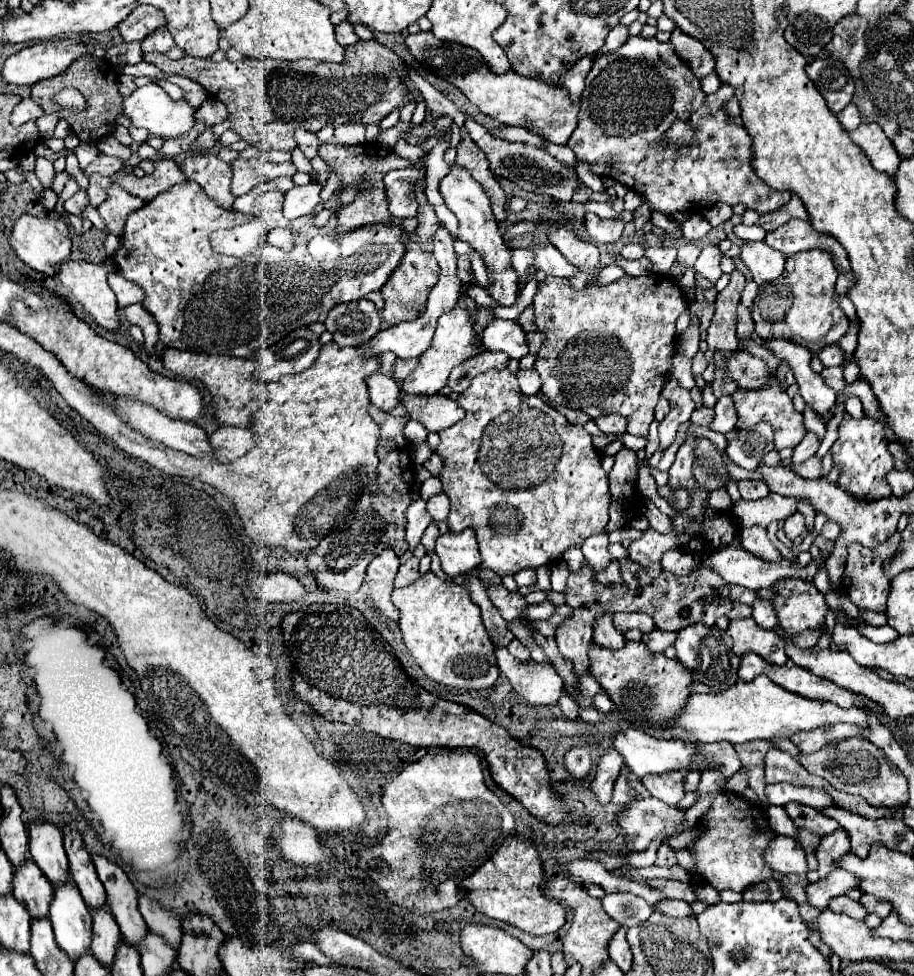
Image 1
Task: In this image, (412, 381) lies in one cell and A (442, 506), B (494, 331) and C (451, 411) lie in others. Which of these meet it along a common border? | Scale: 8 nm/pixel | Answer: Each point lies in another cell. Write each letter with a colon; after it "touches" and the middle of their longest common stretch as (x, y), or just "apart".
A: apart
B: touches (479, 343)
C: touches (419, 394)

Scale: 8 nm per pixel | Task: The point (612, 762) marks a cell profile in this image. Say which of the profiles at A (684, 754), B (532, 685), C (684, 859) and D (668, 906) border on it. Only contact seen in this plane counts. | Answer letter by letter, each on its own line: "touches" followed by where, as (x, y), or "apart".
A: touches (619, 753)
B: apart
C: apart
D: apart

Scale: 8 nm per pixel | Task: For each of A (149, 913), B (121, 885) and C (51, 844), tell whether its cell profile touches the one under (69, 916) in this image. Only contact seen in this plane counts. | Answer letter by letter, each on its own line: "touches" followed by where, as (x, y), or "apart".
A: apart
B: apart
C: touches (62, 886)

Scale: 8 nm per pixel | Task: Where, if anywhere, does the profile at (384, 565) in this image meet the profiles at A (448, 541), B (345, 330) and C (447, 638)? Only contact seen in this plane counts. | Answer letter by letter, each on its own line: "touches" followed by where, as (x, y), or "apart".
A: apart
B: apart
C: touches (392, 601)

